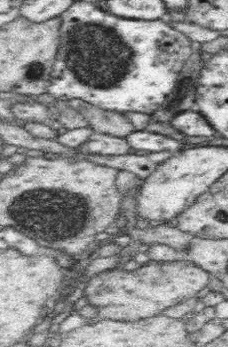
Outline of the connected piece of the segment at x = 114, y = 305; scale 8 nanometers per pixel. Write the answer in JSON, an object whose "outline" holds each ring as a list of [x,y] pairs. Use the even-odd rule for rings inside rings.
{"outline":[[[149,259],[144,265],[135,268],[133,272],[117,266],[94,274],[88,281],[85,281],[86,285],[81,298],[98,307],[98,317],[90,322],[97,322],[99,318],[134,322],[159,315],[169,306],[187,302],[187,298],[197,296],[197,292],[203,290],[212,277],[206,270],[197,268],[187,261]]]}

